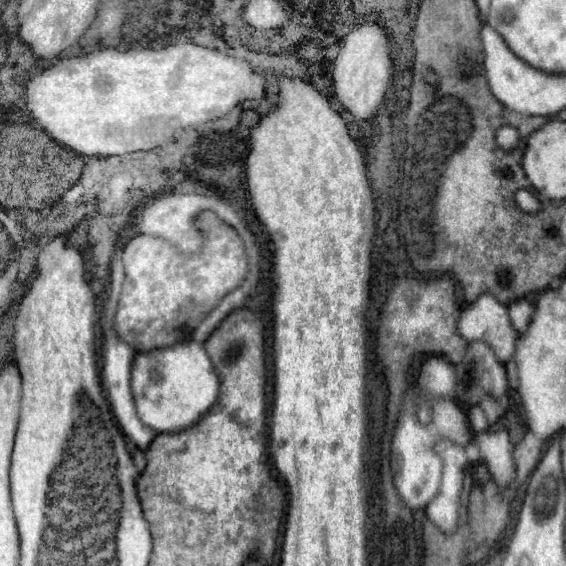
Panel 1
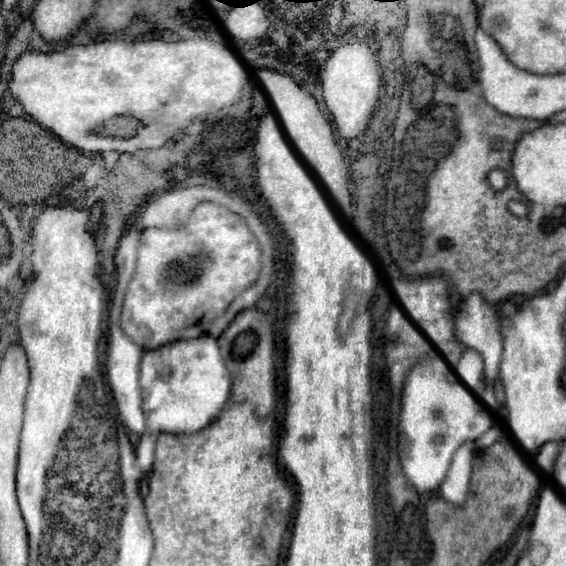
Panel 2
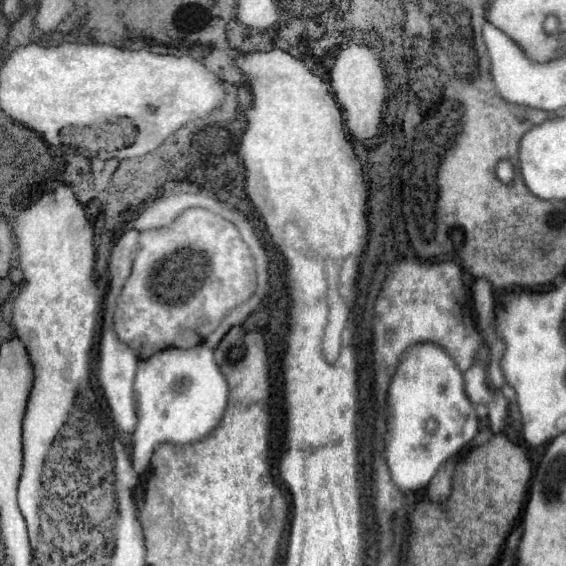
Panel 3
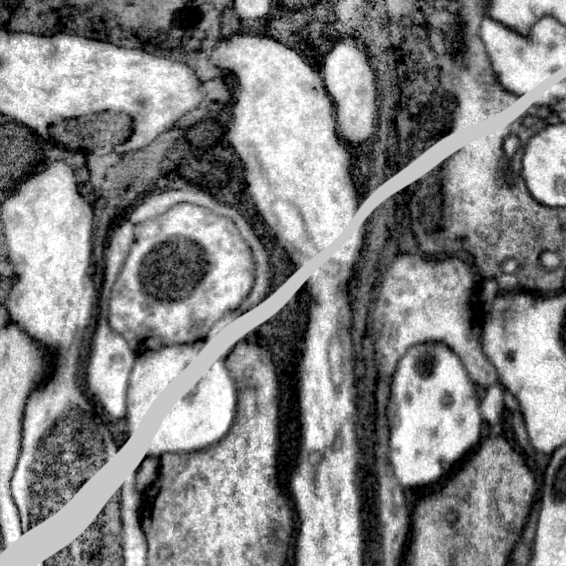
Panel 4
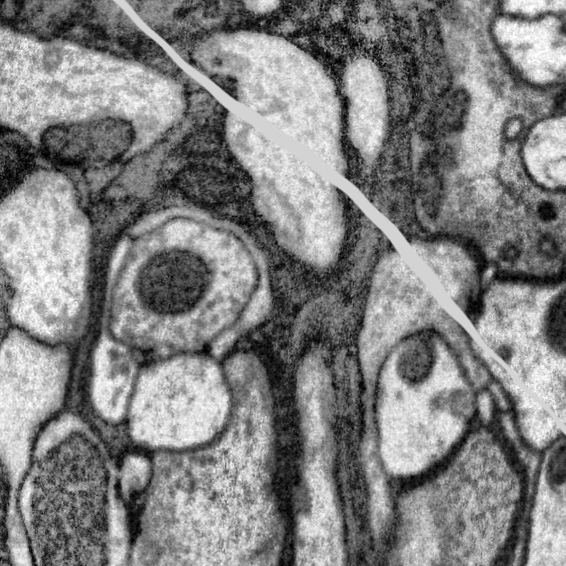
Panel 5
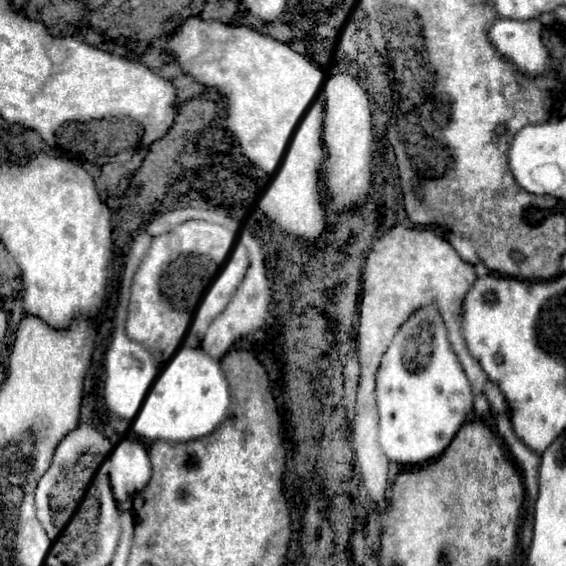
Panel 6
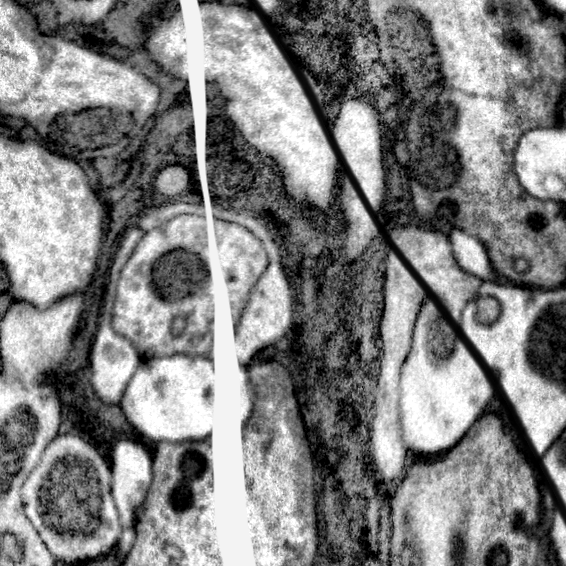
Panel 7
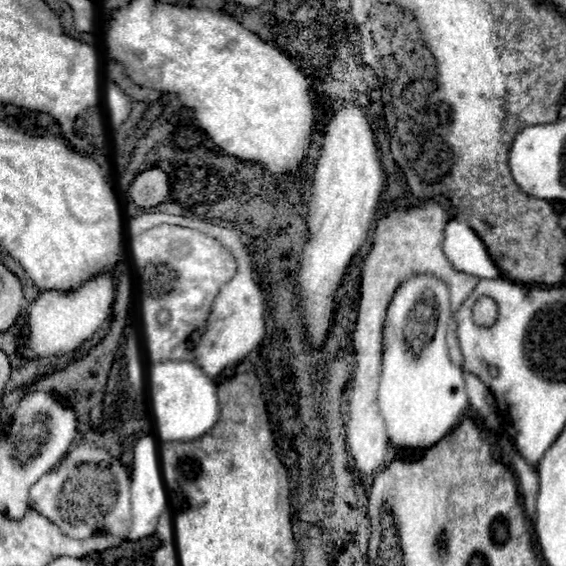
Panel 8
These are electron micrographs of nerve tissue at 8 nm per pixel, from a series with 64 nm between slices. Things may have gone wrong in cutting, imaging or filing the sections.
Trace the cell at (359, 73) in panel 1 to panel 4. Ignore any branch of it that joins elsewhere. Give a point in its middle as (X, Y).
(350, 81)

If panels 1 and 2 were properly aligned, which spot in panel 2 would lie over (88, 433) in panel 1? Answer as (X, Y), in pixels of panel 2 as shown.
(92, 430)

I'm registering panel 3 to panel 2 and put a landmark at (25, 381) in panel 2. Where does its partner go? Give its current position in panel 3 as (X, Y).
(21, 384)

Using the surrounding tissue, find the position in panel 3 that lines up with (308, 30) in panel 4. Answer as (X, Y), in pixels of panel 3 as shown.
(316, 39)

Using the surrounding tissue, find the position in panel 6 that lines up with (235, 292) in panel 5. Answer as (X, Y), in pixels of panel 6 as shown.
(227, 281)

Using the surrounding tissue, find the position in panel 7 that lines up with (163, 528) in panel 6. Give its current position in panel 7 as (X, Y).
(161, 530)

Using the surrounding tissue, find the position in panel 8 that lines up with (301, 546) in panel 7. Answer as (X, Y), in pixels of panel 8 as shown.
(273, 552)

